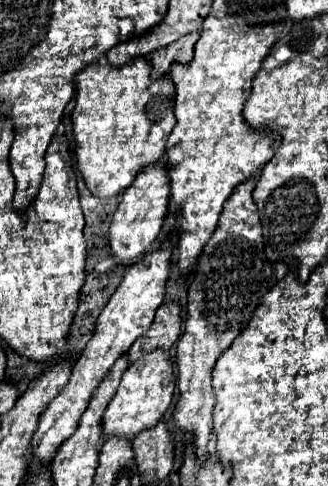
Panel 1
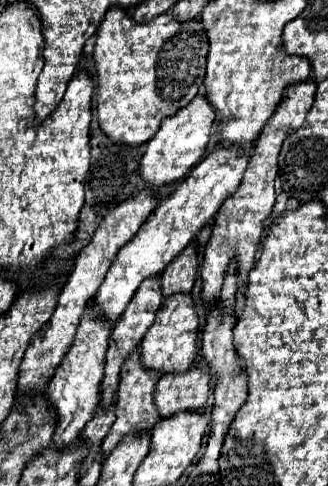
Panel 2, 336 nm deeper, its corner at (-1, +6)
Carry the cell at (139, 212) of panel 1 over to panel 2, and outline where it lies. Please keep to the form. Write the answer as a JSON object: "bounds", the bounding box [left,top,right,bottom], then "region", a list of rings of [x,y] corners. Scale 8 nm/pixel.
{"bounds":[141,95,217,189],"region":[[[195,95],[179,113],[163,119],[159,131],[151,141],[145,143],[145,155],[141,159],[141,177],[149,183],[149,187],[157,189],[167,183],[179,181],[193,165],[197,165],[207,149],[213,125],[217,121],[215,109],[205,95]]]}

